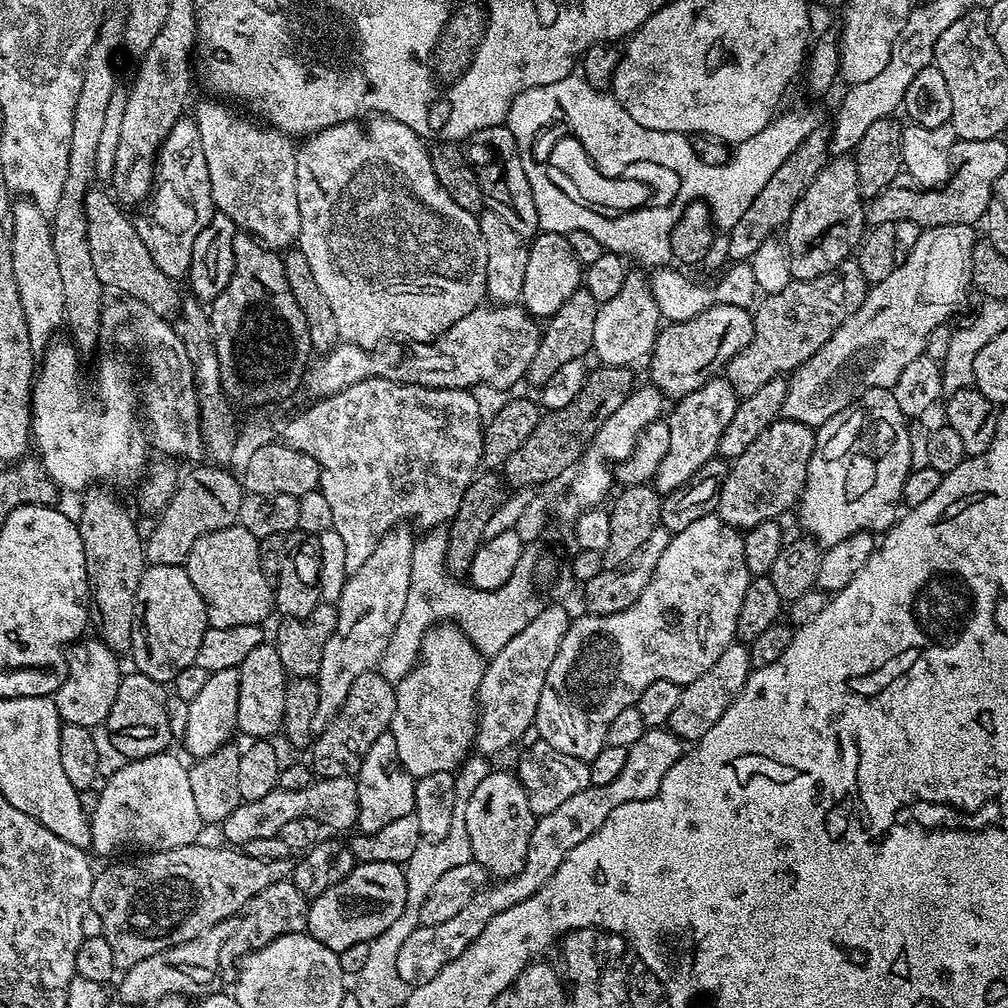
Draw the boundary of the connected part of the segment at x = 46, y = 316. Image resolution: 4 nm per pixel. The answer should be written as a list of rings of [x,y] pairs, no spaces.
[[[20,198],[12,205],[14,214],[14,238],[12,239],[12,265],[18,282],[18,294],[22,298],[22,310],[26,310],[26,330],[30,330],[33,352],[40,354],[53,343],[56,331],[65,323],[66,295],[58,260],[55,257],[51,227],[44,222],[41,209],[35,203]]]

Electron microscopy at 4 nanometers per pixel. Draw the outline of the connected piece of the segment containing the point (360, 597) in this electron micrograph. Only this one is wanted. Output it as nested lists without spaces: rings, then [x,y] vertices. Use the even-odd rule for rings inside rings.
[[[397,526],[384,535],[382,542],[374,546],[374,554],[349,575],[340,599],[335,601],[336,629],[330,634],[330,642],[326,642],[326,650],[322,650],[320,673],[314,677],[320,688],[316,730],[326,727],[338,714],[346,694],[350,694],[350,686],[354,686],[354,678],[373,671],[386,652],[409,593],[411,555],[417,537],[406,529]]]

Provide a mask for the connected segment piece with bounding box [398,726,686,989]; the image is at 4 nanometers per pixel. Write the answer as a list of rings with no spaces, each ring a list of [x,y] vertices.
[[[667,726],[645,728],[642,738],[638,738],[638,742],[634,742],[628,747],[626,763],[623,764],[618,778],[606,782],[606,786],[593,784],[586,790],[578,790],[578,794],[573,794],[567,802],[560,803],[555,810],[550,810],[550,814],[537,819],[530,836],[526,862],[518,874],[489,883],[478,894],[474,894],[474,898],[470,898],[469,904],[462,909],[462,914],[454,914],[454,918],[449,918],[446,922],[438,922],[438,926],[421,924],[419,928],[414,930],[414,934],[410,934],[410,938],[406,938],[402,950],[398,950],[398,976],[402,978],[402,982],[406,982],[409,989],[414,989],[430,982],[430,978],[438,978],[438,974],[442,974],[442,970],[446,970],[446,966],[450,966],[450,962],[457,960],[468,949],[470,942],[474,942],[478,938],[478,934],[482,934],[482,930],[486,930],[486,926],[489,924],[490,918],[494,918],[494,914],[502,914],[502,910],[510,910],[510,906],[533,896],[556,873],[558,866],[562,866],[566,854],[570,854],[570,850],[574,850],[574,846],[578,846],[578,842],[586,842],[586,838],[590,838],[590,834],[594,834],[594,830],[598,830],[598,826],[602,826],[606,822],[606,818],[610,818],[610,814],[614,814],[614,810],[618,810],[618,806],[622,806],[626,802],[654,798],[662,786],[662,778],[666,778],[670,766],[674,766],[674,762],[678,762],[678,758],[682,758],[685,751],[685,741],[679,740]]]

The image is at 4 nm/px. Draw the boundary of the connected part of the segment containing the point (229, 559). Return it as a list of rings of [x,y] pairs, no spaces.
[[[239,522],[202,534],[202,538],[190,546],[186,567],[194,590],[198,590],[202,602],[206,602],[211,627],[263,625],[264,619],[274,612],[274,588],[266,574],[262,574],[260,541]]]

